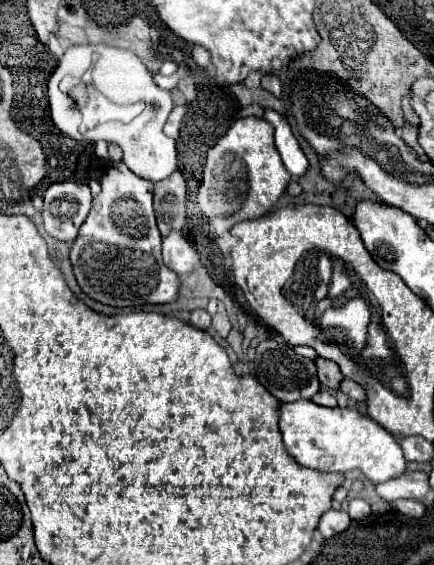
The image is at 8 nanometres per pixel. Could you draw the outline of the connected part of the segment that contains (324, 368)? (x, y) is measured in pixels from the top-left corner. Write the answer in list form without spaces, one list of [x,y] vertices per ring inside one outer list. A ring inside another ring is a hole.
[[[316,357],[314,363],[316,363],[316,369],[318,369],[318,379],[320,379],[320,383],[322,383],[324,387],[328,387],[328,389],[338,389],[340,381],[344,379],[344,375],[340,373],[338,365],[332,363],[330,359],[322,359],[322,357]]]

